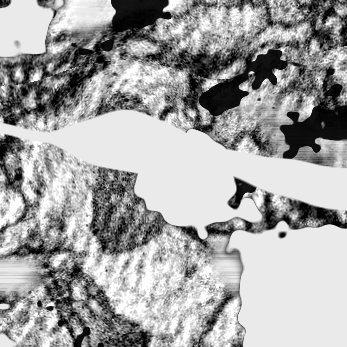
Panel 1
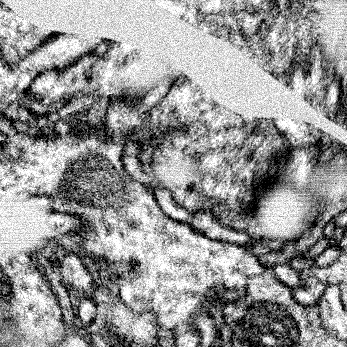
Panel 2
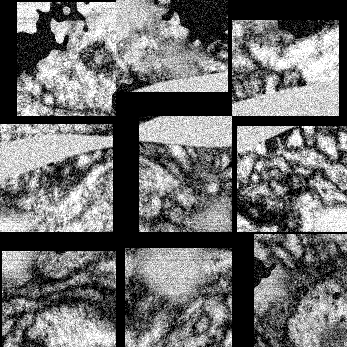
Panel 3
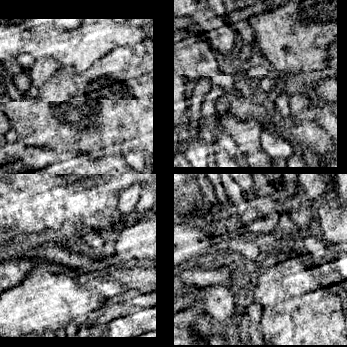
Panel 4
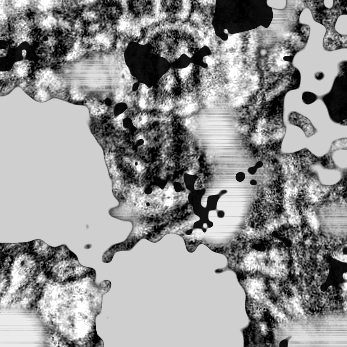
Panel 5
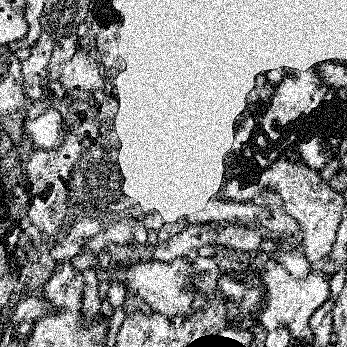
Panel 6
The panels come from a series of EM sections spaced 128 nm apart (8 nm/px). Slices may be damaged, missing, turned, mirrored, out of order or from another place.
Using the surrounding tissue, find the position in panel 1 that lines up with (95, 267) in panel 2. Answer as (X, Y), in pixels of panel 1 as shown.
(118, 302)

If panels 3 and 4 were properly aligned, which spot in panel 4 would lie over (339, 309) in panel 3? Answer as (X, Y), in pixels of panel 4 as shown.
(304, 290)

